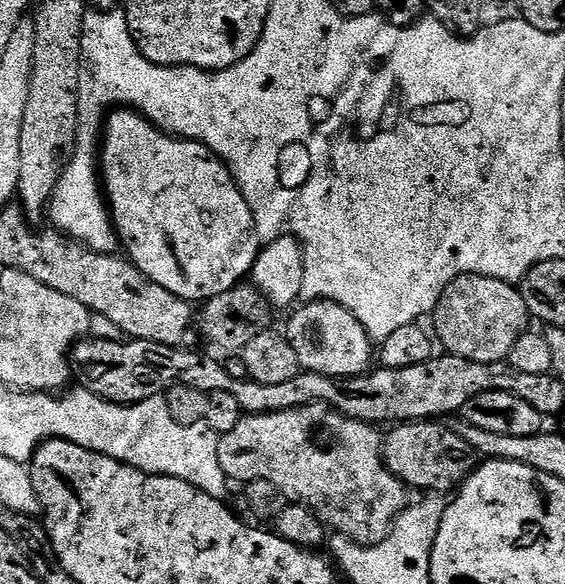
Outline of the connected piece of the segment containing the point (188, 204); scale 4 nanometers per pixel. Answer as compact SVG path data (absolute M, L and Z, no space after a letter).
M128 109L132 111L116 111L113 110L111 114L107 116L106 122L102 127L102 150L98 155L98 163L102 168L102 190L106 196L106 202L110 208L110 214L112 216L112 226L116 229L116 234L118 236L119 242L122 244L122 247L125 247L128 252L126 252L127 258L134 264L139 271L143 273L150 281L154 281L158 285L162 285L162 289L166 289L170 293L174 293L174 297L179 299L187 299L189 303L193 305L203 304L205 301L218 297L222 293L226 293L230 289L241 286L251 276L252 266L256 260L257 255L260 254L262 250L262 244L258 236L256 235L256 226L254 225L254 217L252 216L252 210L250 205L246 205L246 197L242 197L242 193L238 189L238 185L234 181L234 177L230 173L230 169L224 164L216 154L214 154L205 143L196 143L192 139L181 139L169 132L161 131L156 124L150 122L145 115L141 115L139 110Z

